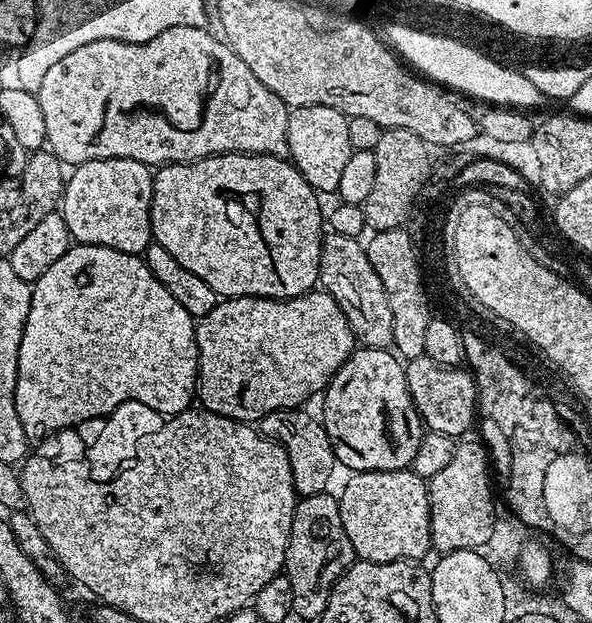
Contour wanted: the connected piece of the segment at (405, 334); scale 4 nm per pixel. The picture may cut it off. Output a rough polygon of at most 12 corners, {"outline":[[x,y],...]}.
{"outline":[[404,227],[366,243],[394,313],[392,347],[422,357],[428,303],[421,259]]}

